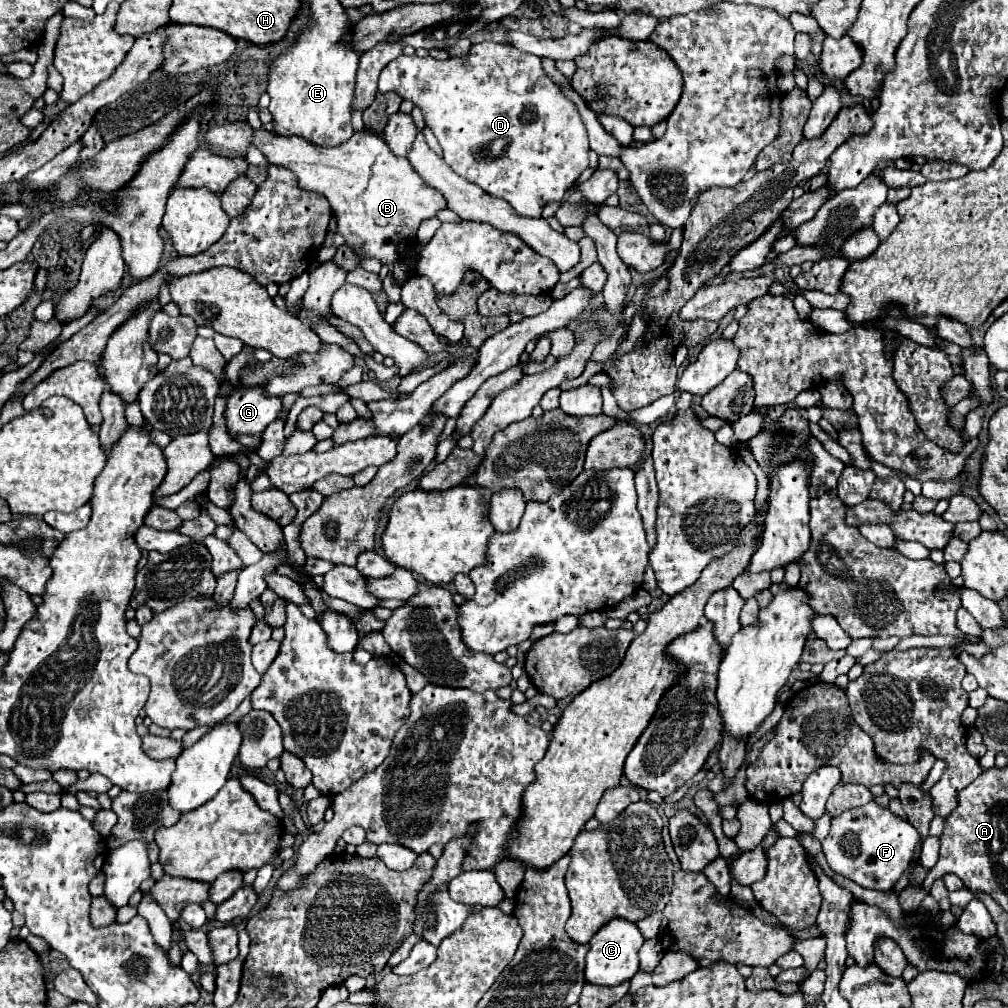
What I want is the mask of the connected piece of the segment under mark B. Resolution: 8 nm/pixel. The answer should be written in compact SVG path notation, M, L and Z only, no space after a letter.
M234 122L224 126L214 124L206 140L214 150L236 152L248 152L248 144L252 142L262 150L268 162L292 170L300 186L324 194L338 218L338 234L346 238L358 262L378 258L392 264L398 244L414 236L422 220L434 218L446 208L446 198L424 182L406 158L394 156L382 138L366 130L354 132L348 142L336 148L318 148L298 136L276 136L264 128L254 132L248 122Z

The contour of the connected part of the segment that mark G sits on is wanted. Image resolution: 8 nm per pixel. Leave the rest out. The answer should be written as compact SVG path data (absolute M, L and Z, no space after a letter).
M236 390L226 404L226 424L232 438L242 434L260 436L276 420L282 408L280 398L264 398L260 390Z

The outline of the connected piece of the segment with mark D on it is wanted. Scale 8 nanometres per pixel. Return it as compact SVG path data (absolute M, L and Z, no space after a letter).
M478 42L472 44L472 52L466 54L464 58L448 58L448 60L436 60L436 58L420 58L420 56L398 56L396 60L392 60L380 74L380 82L378 82L378 90L380 92L396 92L400 94L404 100L412 100L416 106L422 108L424 112L424 120L426 126L436 134L442 150L444 150L444 160L448 162L448 166L460 174L462 178L468 178L472 184L478 184L484 192L502 198L506 202L510 202L510 206L526 218L540 218L542 216L542 208L548 202L560 202L564 192L576 182L576 178L588 168L588 136L586 136L586 126L578 114L576 104L566 98L562 94L562 90L546 76L546 72L542 70L542 64L536 56L532 54L524 54L508 44L496 44L496 42Z

